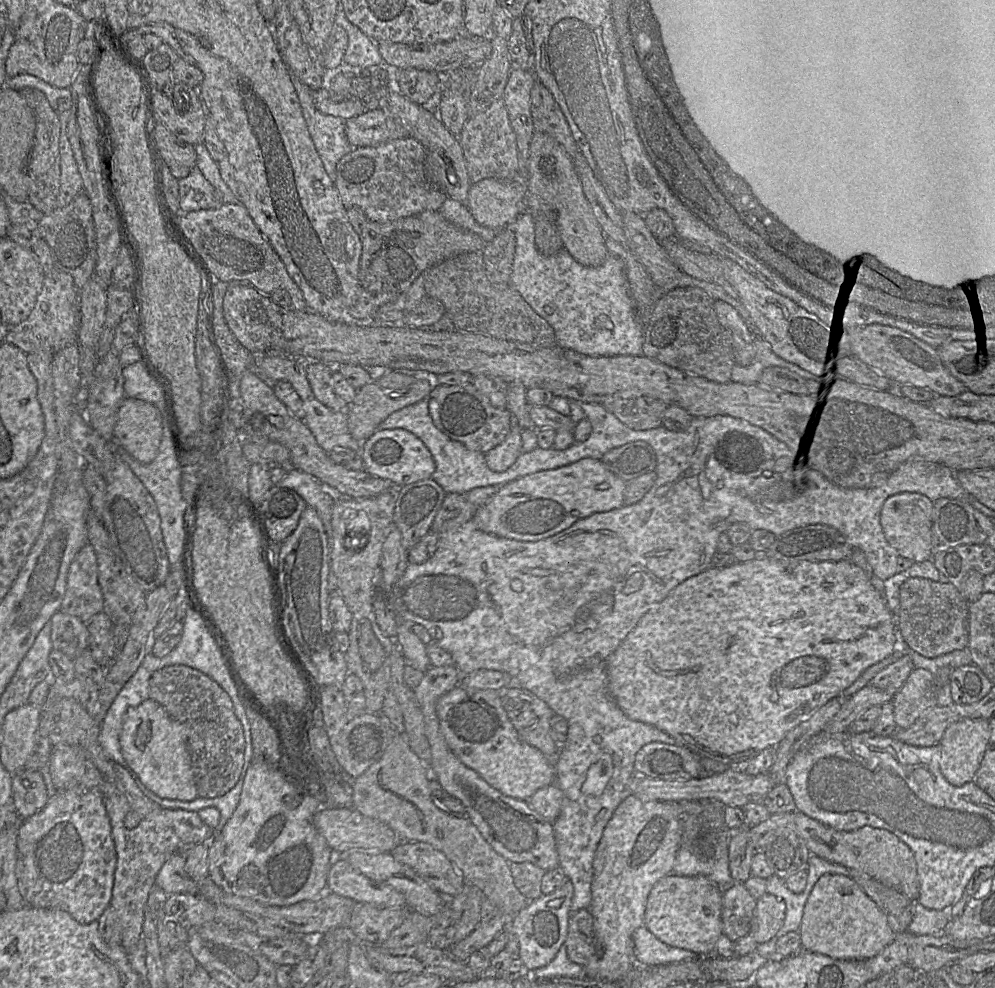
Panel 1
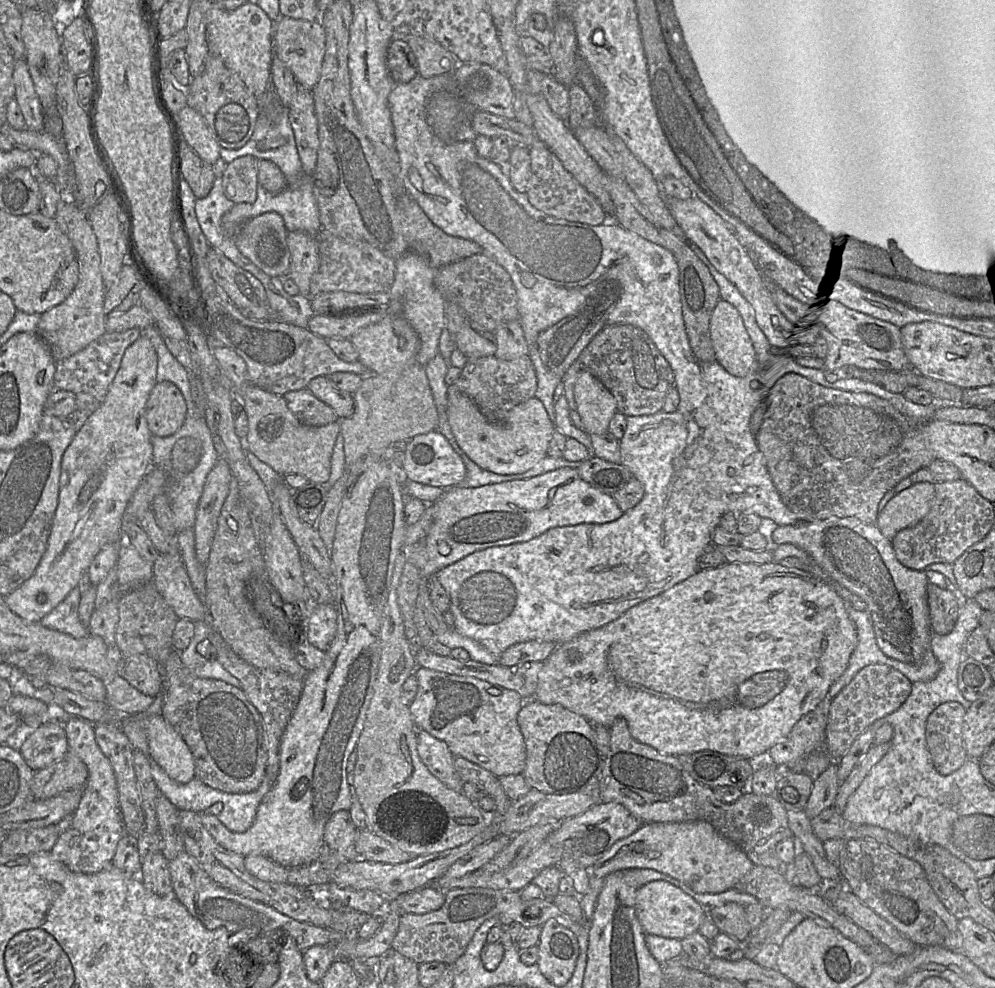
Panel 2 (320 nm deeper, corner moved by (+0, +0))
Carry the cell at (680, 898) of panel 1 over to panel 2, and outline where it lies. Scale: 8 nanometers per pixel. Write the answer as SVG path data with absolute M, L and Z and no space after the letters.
M655 880L640 887L636 893L635 910L646 934L679 940L699 931L708 913L693 897L665 880Z

